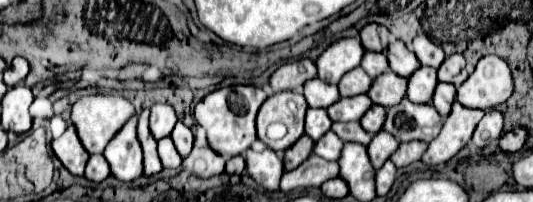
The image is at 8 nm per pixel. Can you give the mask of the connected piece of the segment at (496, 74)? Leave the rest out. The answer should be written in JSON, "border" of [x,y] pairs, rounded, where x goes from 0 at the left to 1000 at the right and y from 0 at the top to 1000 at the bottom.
{"border":[[[904,282],[882,381],[856,441],[856,500],[882,540],[934,530],[961,470],[964,411],[946,292]]]}

